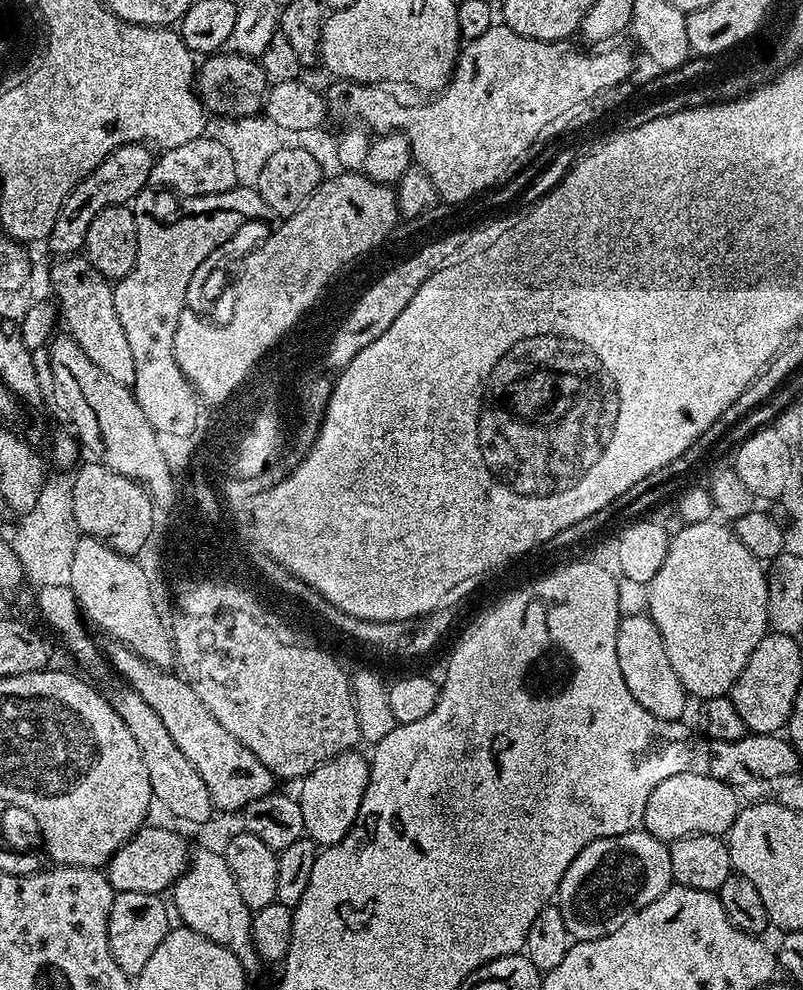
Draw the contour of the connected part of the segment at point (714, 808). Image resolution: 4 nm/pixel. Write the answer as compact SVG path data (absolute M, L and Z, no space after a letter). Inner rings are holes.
M699 774L666 778L654 786L654 794L646 802L642 828L656 840L689 840L696 836L723 837L732 824L733 809L728 809L724 799L729 789Z

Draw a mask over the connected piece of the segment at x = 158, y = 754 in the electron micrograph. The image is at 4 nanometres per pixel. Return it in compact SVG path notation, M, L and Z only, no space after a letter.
M131 690L114 693L110 696L110 703L134 736L147 777L150 778L151 804L147 823L153 828L170 829L181 834L189 834L206 823L214 814L208 788L192 763L180 752L166 726L162 726L156 712Z

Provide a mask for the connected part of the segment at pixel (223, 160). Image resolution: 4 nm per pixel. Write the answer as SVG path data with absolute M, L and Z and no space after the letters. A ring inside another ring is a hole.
M207 135L199 136L186 146L174 146L159 153L149 185L156 190L167 190L181 198L194 196L217 196L237 187L234 160L221 139L208 140Z

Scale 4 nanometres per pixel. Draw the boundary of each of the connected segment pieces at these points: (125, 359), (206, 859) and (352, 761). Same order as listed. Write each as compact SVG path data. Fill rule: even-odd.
M64 258L52 268L52 280L56 283L56 300L59 315L68 323L67 335L72 337L78 346L82 346L82 354L90 358L90 362L98 369L105 378L118 386L131 389L134 382L134 358L126 343L126 334L122 331L122 324L118 322L118 310L114 310L114 298L112 297L113 285L105 280L87 259Z
M219 851L208 852L197 860L195 857L194 863L171 889L171 896L175 915L177 912L184 919L183 927L193 928L197 937L221 944L240 961L245 973L252 974L256 967L261 967L262 961L252 945L253 913L242 902L242 894L238 894L238 886L234 886L234 878Z
M353 750L320 765L299 781L298 799L302 810L304 834L318 846L341 844L356 824L360 803L368 785L369 761Z

